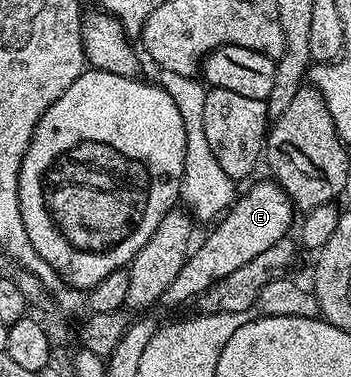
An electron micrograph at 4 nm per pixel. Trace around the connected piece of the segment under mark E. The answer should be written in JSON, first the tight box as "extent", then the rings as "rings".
{"extent":[159,181,297,310],"rings":[[[266,181],[253,185],[244,195],[242,193],[230,210],[211,228],[213,230],[207,238],[194,247],[177,274],[177,279],[159,297],[160,307],[173,310],[193,297],[200,297],[217,280],[241,268],[258,253],[265,252],[271,244],[292,233],[291,221],[297,215],[297,207],[277,182]]]}

